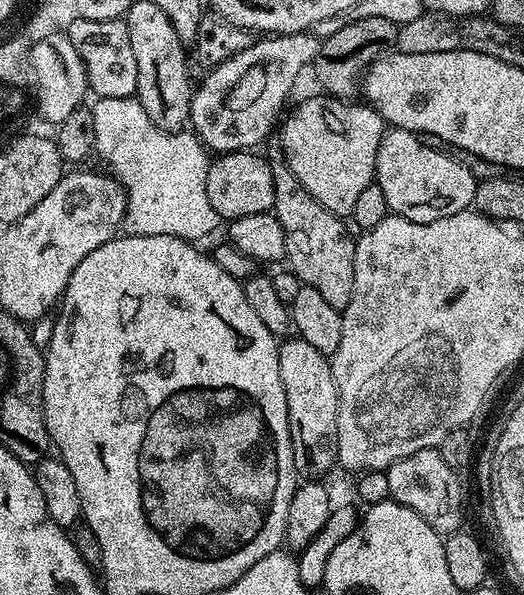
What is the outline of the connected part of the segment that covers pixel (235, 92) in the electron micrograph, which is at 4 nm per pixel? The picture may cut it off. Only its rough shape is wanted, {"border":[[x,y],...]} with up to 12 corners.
{"border":[[305,33],[262,36],[204,74],[189,120],[206,150],[270,140]]}

